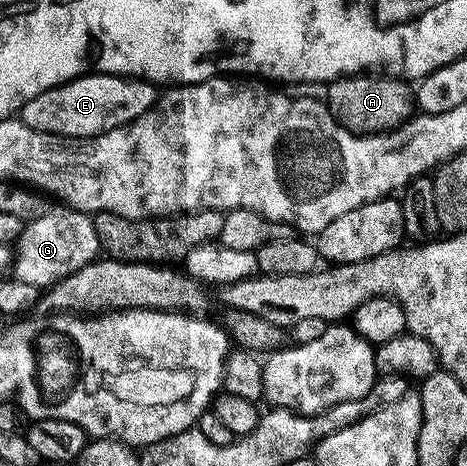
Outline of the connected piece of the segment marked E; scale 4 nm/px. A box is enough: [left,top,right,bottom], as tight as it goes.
[20,73,156,137]

